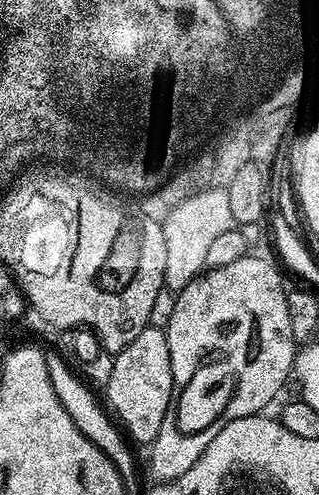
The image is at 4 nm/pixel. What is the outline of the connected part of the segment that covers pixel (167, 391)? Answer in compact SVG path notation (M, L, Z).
M149 327L141 331L141 335L137 335L129 347L114 354L109 365L105 392L108 401L106 404L113 413L115 408L114 416L121 422L126 436L132 442L153 443L157 439L161 427L168 420L175 396L173 367L169 363L169 343L164 330Z

